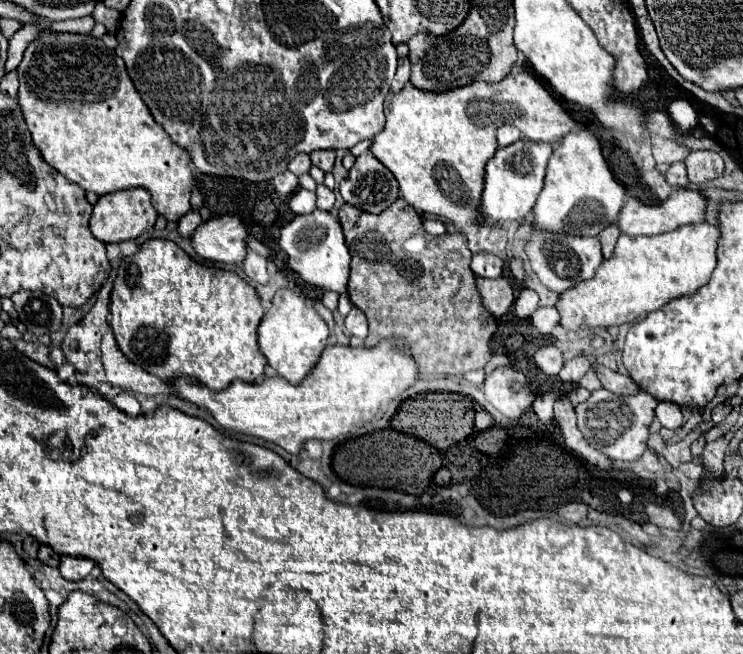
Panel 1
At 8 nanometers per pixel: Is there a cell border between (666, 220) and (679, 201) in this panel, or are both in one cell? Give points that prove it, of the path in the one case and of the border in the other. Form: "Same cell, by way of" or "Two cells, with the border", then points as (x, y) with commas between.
Same cell, by way of (672, 211)

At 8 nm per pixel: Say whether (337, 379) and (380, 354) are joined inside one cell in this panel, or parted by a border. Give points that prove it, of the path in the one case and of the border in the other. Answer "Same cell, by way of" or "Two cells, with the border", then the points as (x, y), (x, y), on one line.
Same cell, by way of (358, 370)

